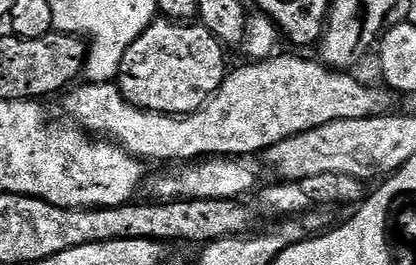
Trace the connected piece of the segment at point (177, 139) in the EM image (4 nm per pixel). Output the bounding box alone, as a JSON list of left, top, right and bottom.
[61,55,391,163]

